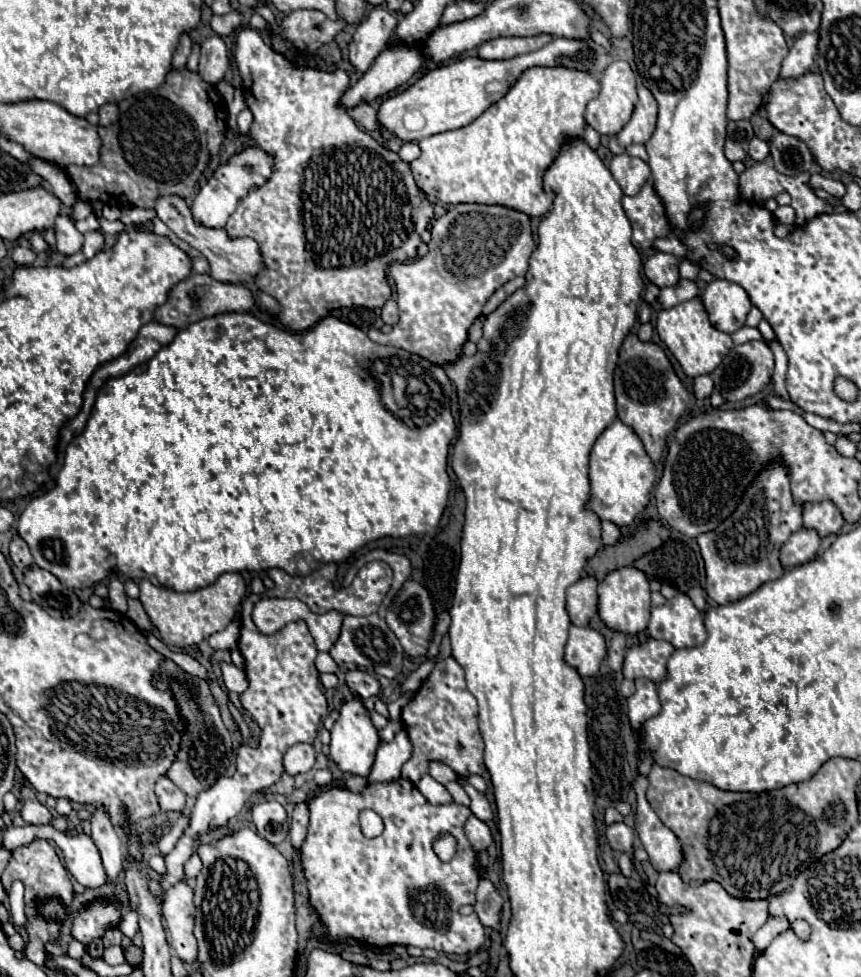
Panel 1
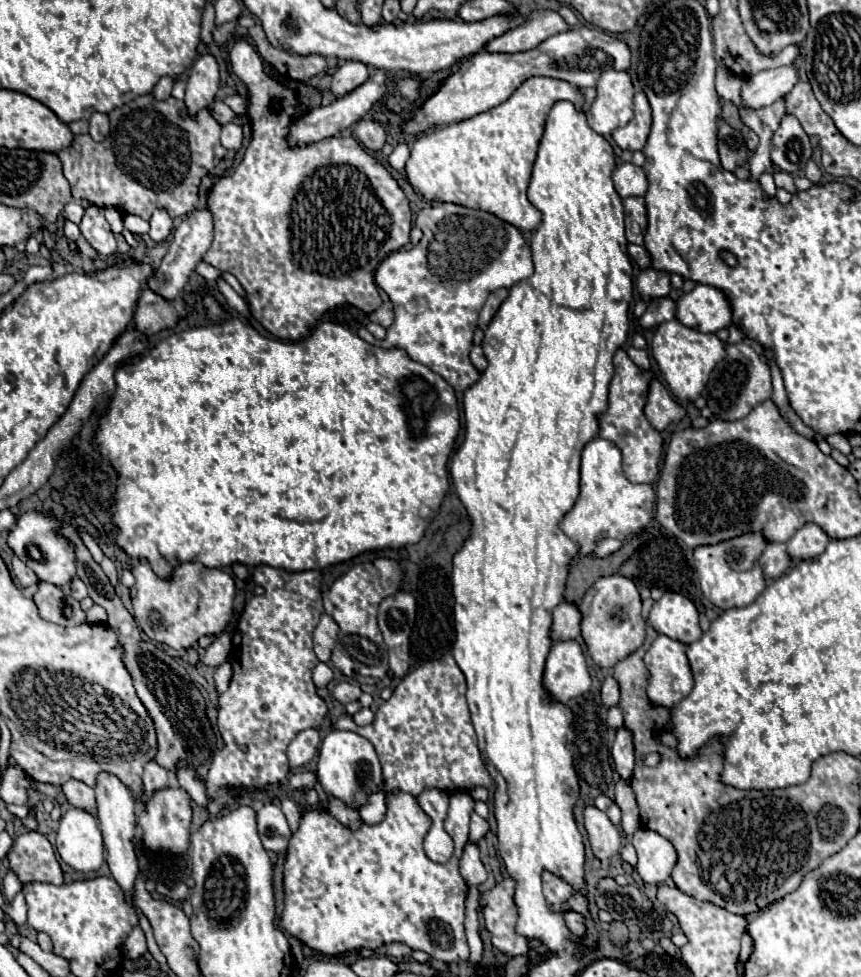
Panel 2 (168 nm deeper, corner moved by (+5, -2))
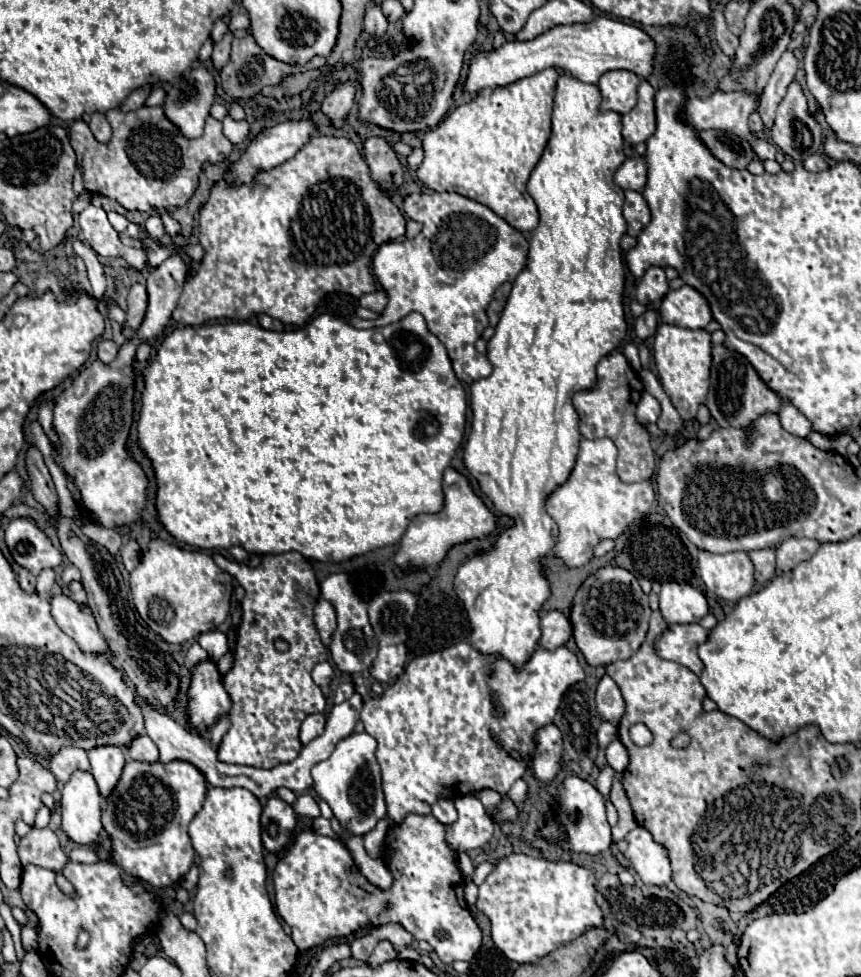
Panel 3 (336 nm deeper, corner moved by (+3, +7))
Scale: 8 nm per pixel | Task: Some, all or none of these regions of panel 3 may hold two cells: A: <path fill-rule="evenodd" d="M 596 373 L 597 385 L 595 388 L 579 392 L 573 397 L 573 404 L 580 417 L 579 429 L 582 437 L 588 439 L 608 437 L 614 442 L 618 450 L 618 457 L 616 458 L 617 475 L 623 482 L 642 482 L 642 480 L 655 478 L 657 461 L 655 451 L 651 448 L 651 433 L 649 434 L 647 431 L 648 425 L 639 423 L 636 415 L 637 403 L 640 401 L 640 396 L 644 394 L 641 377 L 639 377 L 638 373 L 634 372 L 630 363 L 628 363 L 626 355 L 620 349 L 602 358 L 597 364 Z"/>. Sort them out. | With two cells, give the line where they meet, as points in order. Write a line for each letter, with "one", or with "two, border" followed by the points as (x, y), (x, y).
A: one

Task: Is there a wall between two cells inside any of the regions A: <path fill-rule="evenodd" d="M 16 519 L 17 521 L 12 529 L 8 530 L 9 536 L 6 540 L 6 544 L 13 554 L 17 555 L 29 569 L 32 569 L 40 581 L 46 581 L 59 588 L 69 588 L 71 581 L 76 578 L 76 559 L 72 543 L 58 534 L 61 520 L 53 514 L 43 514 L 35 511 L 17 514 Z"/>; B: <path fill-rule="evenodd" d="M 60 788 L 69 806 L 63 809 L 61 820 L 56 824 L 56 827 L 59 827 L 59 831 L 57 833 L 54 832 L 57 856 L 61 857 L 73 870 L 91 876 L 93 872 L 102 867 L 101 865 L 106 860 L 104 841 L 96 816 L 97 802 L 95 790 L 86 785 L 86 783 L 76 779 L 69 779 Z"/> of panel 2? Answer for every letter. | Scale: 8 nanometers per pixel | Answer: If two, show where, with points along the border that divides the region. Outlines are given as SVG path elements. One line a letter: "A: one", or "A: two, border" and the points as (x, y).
A: one
B: two, border (69, 806), (79, 806), (95, 815)

